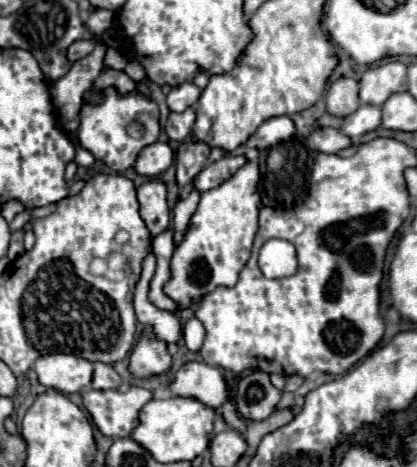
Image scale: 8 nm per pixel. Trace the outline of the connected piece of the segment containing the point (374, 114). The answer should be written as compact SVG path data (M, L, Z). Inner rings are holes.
M362 104L352 116L342 118L340 130L350 138L358 138L378 126L380 126L380 108L372 104Z

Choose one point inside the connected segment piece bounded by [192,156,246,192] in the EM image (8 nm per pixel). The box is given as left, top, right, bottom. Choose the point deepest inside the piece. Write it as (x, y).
(211, 176)

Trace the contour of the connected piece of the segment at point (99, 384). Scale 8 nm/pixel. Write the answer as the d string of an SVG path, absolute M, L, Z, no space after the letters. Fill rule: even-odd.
M94 362L94 376L92 376L92 388L96 390L116 390L120 388L120 376L118 372L108 366L108 364L100 364Z

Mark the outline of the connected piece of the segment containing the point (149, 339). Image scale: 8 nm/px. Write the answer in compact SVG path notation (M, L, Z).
M144 326L138 342L130 352L128 370L132 378L146 380L170 372L170 368L172 368L172 356L168 352L168 344L154 334L152 326Z

